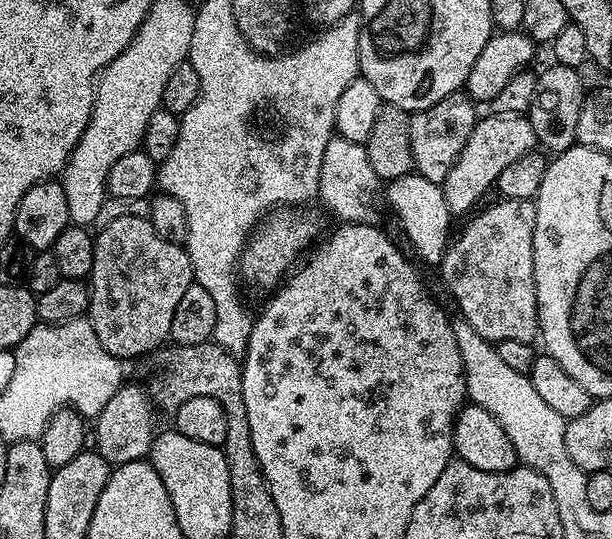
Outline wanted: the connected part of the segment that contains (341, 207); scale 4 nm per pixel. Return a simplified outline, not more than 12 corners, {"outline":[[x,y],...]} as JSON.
{"outline":[[335,135],[317,199],[339,221],[383,222],[366,145]]}

